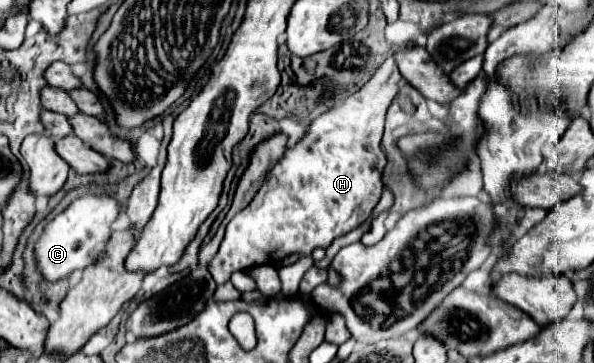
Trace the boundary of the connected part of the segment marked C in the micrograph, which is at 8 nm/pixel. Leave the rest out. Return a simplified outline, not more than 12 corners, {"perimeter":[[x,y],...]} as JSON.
{"perimeter":[[77,197],[35,241],[41,281],[105,257],[123,205]]}

